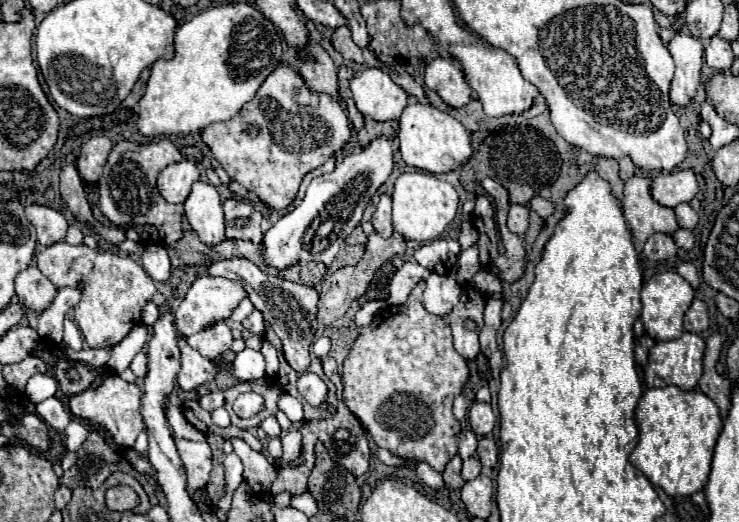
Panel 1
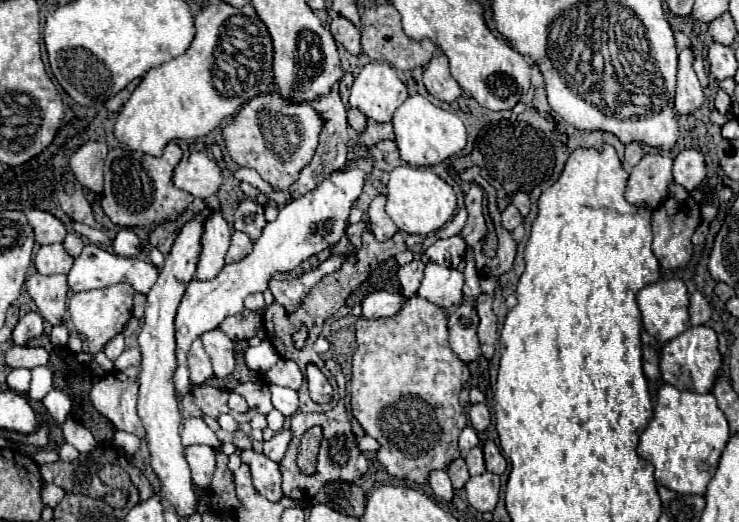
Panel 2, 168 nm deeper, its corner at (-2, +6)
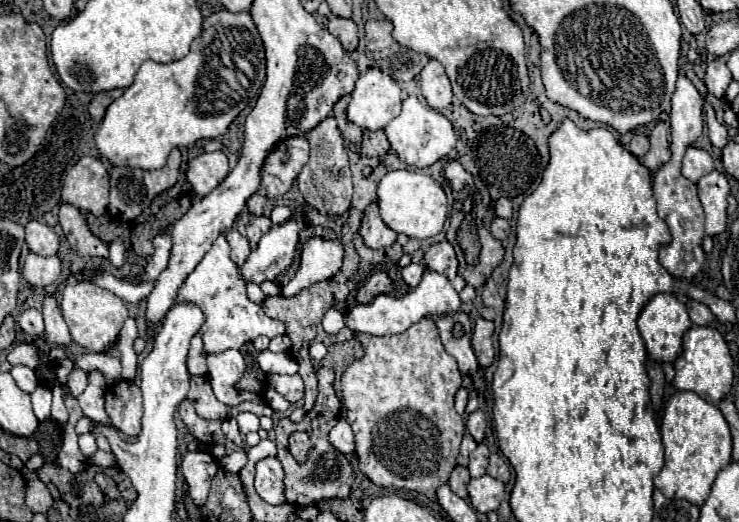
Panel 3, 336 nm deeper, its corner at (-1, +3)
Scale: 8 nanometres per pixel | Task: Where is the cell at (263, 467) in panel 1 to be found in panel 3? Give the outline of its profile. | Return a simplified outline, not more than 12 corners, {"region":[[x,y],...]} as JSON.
{"region":[[275,457],[261,459],[255,491],[269,505],[285,503],[283,469]]}

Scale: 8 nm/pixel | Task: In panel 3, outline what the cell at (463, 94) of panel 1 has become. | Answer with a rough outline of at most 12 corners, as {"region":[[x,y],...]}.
{"region":[[431,59],[419,77],[421,93],[437,111],[453,101],[443,65]]}

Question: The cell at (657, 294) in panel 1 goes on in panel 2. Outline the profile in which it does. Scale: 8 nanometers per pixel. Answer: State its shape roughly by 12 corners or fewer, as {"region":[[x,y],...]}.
{"region":[[658,280],[636,300],[662,344],[690,326],[682,280]]}

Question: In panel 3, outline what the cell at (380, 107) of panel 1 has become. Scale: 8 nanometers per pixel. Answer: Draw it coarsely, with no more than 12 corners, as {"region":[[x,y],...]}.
{"region":[[377,67],[359,75],[349,121],[385,129],[401,87]]}

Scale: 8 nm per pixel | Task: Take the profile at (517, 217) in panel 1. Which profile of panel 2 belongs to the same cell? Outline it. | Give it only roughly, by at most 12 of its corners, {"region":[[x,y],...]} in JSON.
{"region":[[516,206],[502,212],[502,226],[514,230],[522,222]]}

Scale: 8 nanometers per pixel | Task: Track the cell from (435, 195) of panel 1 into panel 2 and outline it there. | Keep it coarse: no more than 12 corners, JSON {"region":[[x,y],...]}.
{"region":[[428,168],[390,172],[386,214],[408,234],[440,230],[456,194]]}

